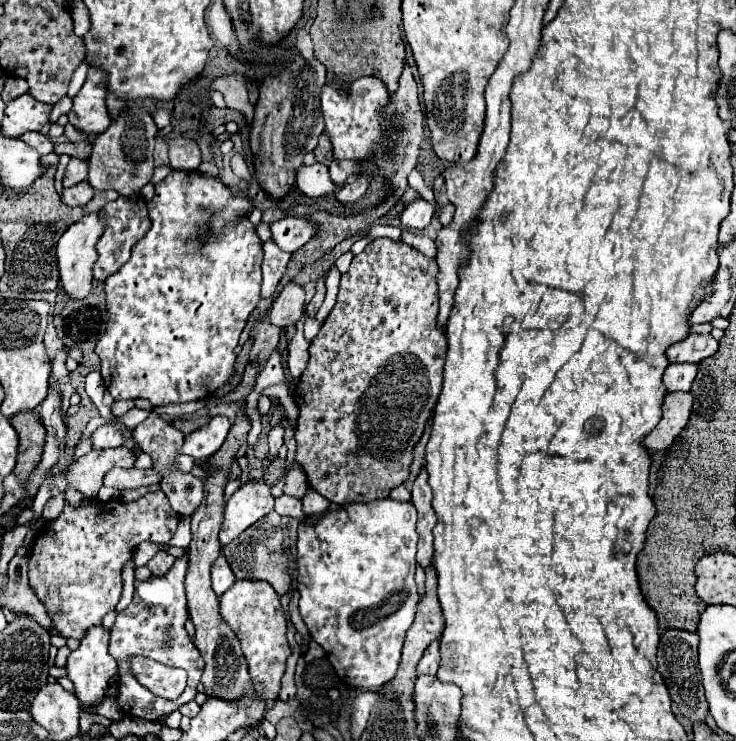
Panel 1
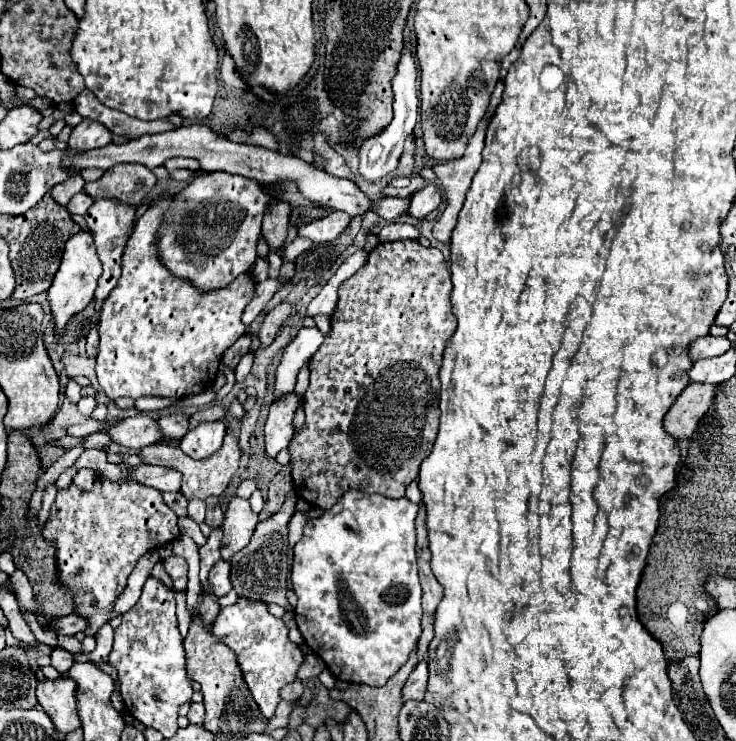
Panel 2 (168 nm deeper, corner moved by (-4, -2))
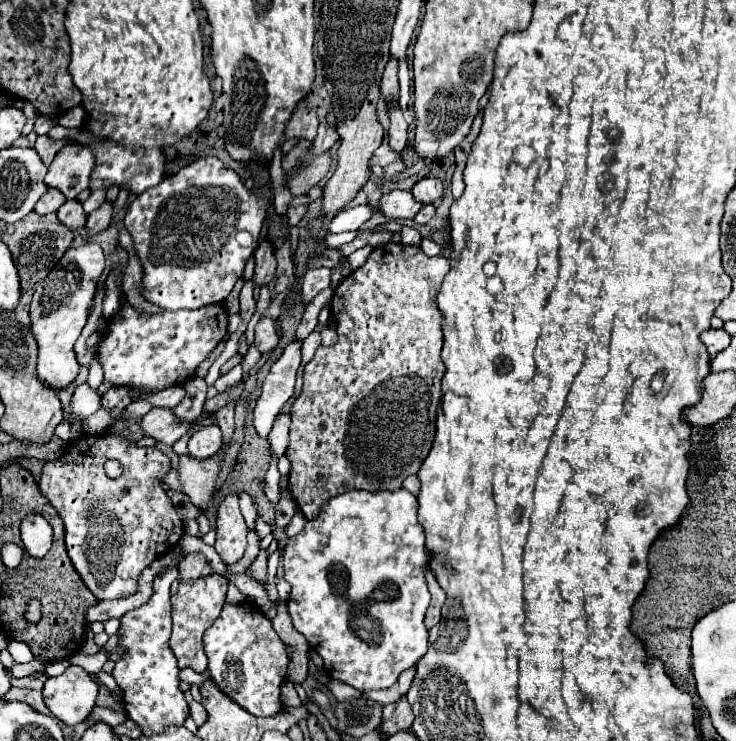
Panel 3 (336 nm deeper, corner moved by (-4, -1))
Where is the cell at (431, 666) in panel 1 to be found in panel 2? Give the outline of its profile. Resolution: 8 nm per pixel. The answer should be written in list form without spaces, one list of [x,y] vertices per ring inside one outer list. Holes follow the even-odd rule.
[[[422,660],[414,672],[408,676],[404,688],[402,688],[402,702],[408,700],[420,700],[424,690],[426,690],[426,680],[428,680],[428,664],[426,660]]]

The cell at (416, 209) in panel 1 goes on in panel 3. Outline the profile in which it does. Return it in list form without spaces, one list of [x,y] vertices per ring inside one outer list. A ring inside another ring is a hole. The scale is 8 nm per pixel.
[[[424,177],[412,187],[412,195],[416,197],[416,201],[420,201],[424,205],[440,199],[442,191],[444,191],[444,183],[440,179],[434,179],[434,177]]]

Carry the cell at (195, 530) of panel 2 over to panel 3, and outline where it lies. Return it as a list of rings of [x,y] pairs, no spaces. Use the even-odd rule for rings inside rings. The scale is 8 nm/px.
[[[230,493],[218,507],[216,543],[214,549],[224,563],[232,565],[242,559],[246,551],[246,523],[238,507],[238,495]]]

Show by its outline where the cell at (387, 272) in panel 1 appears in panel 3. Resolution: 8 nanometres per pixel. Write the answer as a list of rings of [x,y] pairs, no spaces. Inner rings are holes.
[[[386,243],[386,245],[378,245],[374,247],[374,251],[370,253],[368,261],[364,267],[356,269],[354,273],[350,273],[346,279],[342,279],[342,283],[336,287],[334,297],[332,297],[332,319],[334,319],[334,327],[338,331],[338,343],[332,347],[324,347],[320,345],[316,349],[314,359],[306,365],[304,369],[304,385],[302,385],[302,393],[300,397],[294,401],[292,407],[292,425],[290,425],[290,445],[286,451],[288,461],[292,463],[290,469],[290,483],[288,489],[294,497],[294,501],[298,503],[298,509],[306,515],[306,519],[312,519],[320,513],[320,507],[324,501],[328,501],[330,497],[336,497],[344,491],[350,489],[366,489],[366,491],[398,491],[402,487],[402,481],[408,475],[416,475],[420,465],[426,459],[426,453],[430,453],[432,441],[434,441],[434,429],[436,429],[436,409],[440,403],[440,381],[442,375],[446,371],[442,359],[440,359],[440,349],[442,349],[442,321],[444,317],[440,317],[440,309],[436,309],[436,293],[440,291],[440,283],[446,277],[446,273],[450,271],[450,263],[446,257],[438,255],[438,257],[428,257],[422,253],[420,247],[414,245],[402,245],[402,243]]]

